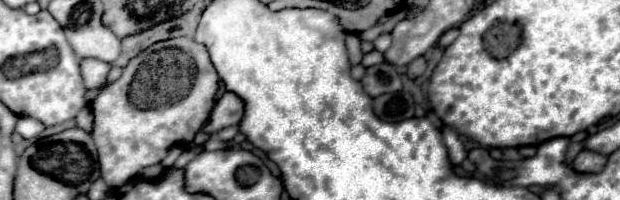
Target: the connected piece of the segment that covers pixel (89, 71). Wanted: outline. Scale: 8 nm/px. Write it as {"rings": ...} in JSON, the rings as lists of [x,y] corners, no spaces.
{"rings":[[[82,59],[80,61],[80,73],[82,73],[82,81],[86,89],[102,87],[108,71],[110,71],[110,65],[100,59]]]}

